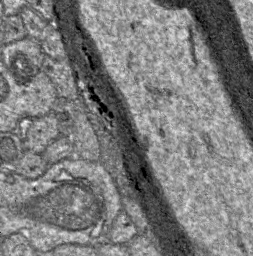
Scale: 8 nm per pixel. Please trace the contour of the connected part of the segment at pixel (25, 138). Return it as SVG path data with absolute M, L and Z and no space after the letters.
M52 112L40 118L23 119L17 135L26 152L41 155L59 137L59 122Z

